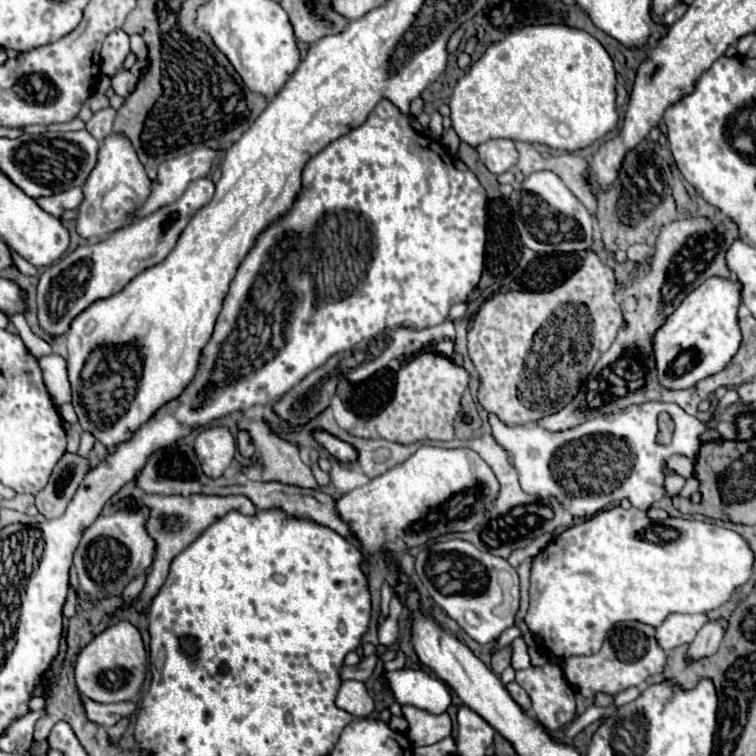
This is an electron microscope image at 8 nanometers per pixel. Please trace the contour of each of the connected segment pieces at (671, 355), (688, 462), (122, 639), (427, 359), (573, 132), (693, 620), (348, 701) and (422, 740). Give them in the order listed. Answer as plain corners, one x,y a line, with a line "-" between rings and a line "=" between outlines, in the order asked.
711,277
693,289
655,331
651,347
655,355
657,381
661,387
671,391
689,389
701,379
725,369
741,343
741,331
737,325
739,291
739,281
=
671,455
669,459
667,459
667,465
675,471
675,473
679,473
681,477
685,477
685,479
689,479
691,475
693,475
693,459
689,459
689,457
683,457
683,455
=
117,621
99,633
81,653
75,665
79,691
97,703
135,701
143,693
149,671
149,655
139,629
129,621
=
425,351
411,363
403,365
397,373
397,387
393,401
373,419
361,421
353,431
365,439
387,439
399,445
411,445
417,441
451,441
455,439
455,421
461,413
461,397
469,385
469,373
465,367
455,365
451,359
=
533,25
493,43
459,79
449,107
455,133
471,147
489,139
511,139
577,151
605,137
619,119
615,111
615,69
609,53
593,35
581,29
565,29
565,25
=
673,613
663,621
663,625
659,625
655,629
655,639
657,639
659,647
669,651
677,645
691,643
705,621
707,621
705,615
679,615
679,613
=
343,681
335,705
355,717
369,717
373,713
373,699
361,681
=
403,705
403,715
409,721
409,739
415,747
435,745
451,735
453,723
447,713
435,715
413,705

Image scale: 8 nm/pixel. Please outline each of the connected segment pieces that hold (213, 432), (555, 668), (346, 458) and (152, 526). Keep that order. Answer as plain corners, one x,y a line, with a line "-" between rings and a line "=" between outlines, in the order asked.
223,425
201,431
195,439
195,453
209,477
221,477
235,457
235,437
=
545,663
543,667
529,667
523,671
517,671
515,681
527,691
527,695
533,701
533,715
549,729
549,731
557,731
561,727
565,727
567,723
571,723
575,719
577,713
577,705
575,705
575,693
569,687
569,683
565,681
565,675
561,671
559,665
555,663
=
315,429
315,431
313,431
313,439
315,439
331,457
335,457
335,459
341,461
341,463
355,463
357,457
359,457
359,451
357,451
353,445
349,445
347,441
341,441
339,437
335,437
335,435
331,435
331,433
323,431
323,429
=
129,495
125,499
121,499
117,505
113,505
113,509
139,509
139,507
147,507
149,509
149,519
145,523
145,529
149,533
149,537
155,541
155,559
151,563
149,575
147,575
147,583
141,591
141,601
139,607
149,605
151,597
157,593
157,589
163,585
167,571
169,571
169,561
179,555
181,551
185,551
207,527
211,527
217,519
225,517
229,511
239,511
245,515
255,515
257,507
255,503
245,497
245,495

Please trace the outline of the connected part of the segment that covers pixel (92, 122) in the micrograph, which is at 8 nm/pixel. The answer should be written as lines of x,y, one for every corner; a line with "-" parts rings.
107,107
107,109
97,111
97,113
87,121
87,129
93,133
93,137
97,137
99,143
113,133
115,115
117,115
117,111
115,111
113,107

